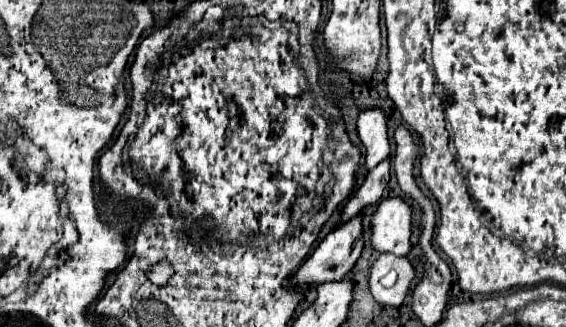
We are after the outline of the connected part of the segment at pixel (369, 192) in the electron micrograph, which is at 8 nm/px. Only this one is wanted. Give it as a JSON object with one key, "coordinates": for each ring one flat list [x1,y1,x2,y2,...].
{"coordinates":[[390,158,382,160,374,170,368,172,364,184,354,192,354,196,348,200,348,204,342,210,342,218,340,222,350,220,350,216,356,216,360,210,364,210,366,206,374,204,380,200,380,196,384,194,386,186,388,186,388,178,390,178]]}

